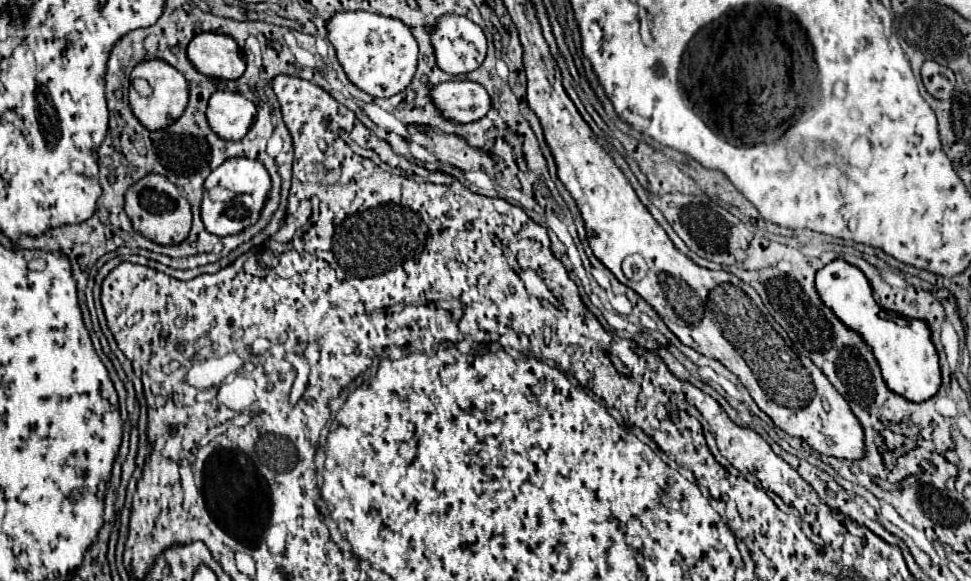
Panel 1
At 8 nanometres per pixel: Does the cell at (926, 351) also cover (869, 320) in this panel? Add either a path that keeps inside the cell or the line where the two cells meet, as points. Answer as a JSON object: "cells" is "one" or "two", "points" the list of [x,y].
{"cells":"one","points":[[929,348],[901,345]]}

